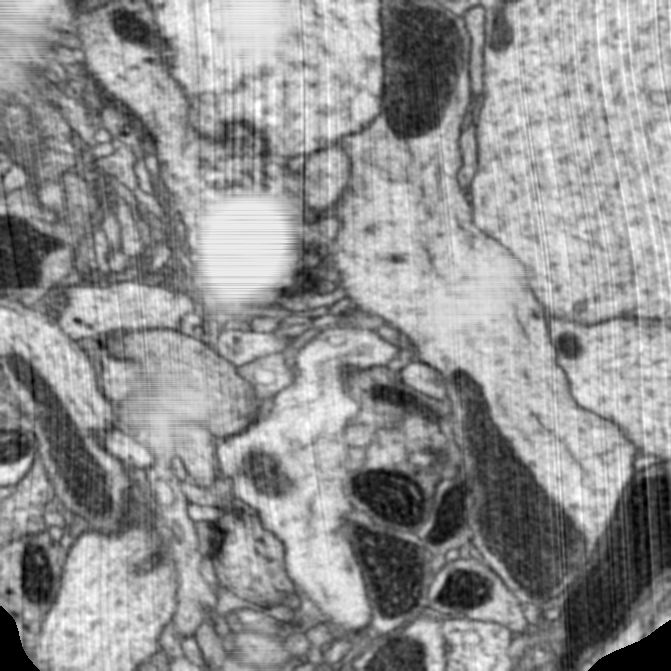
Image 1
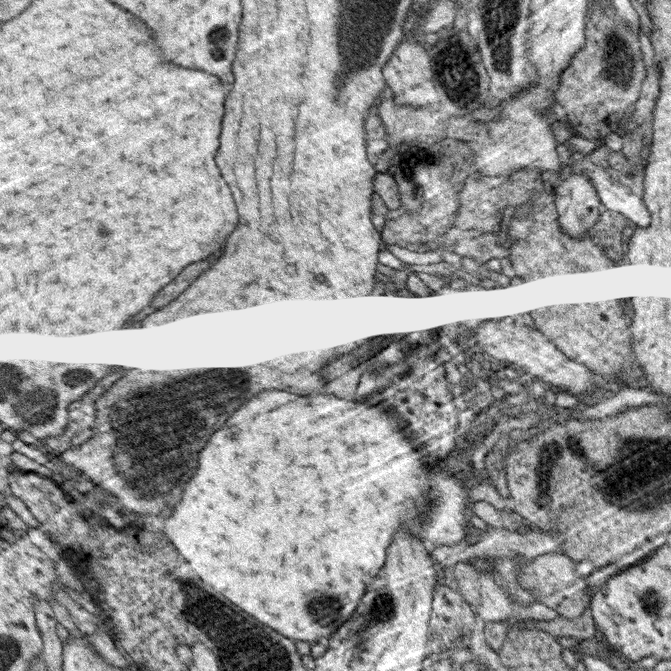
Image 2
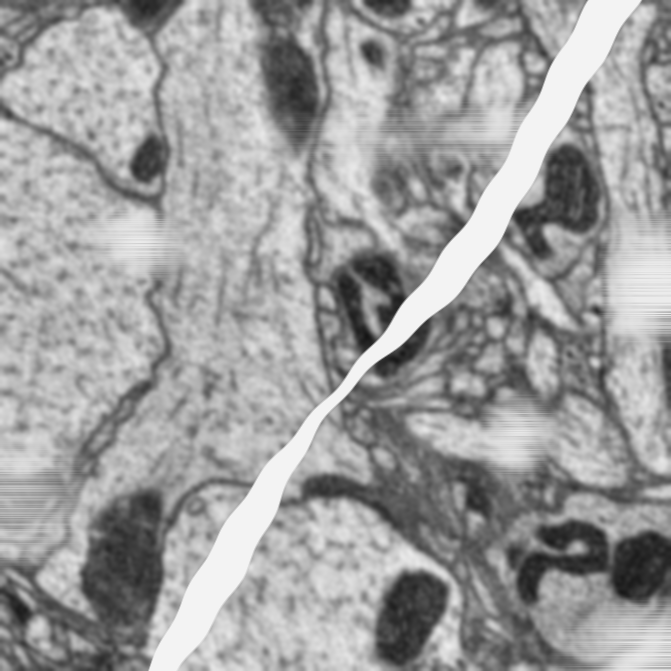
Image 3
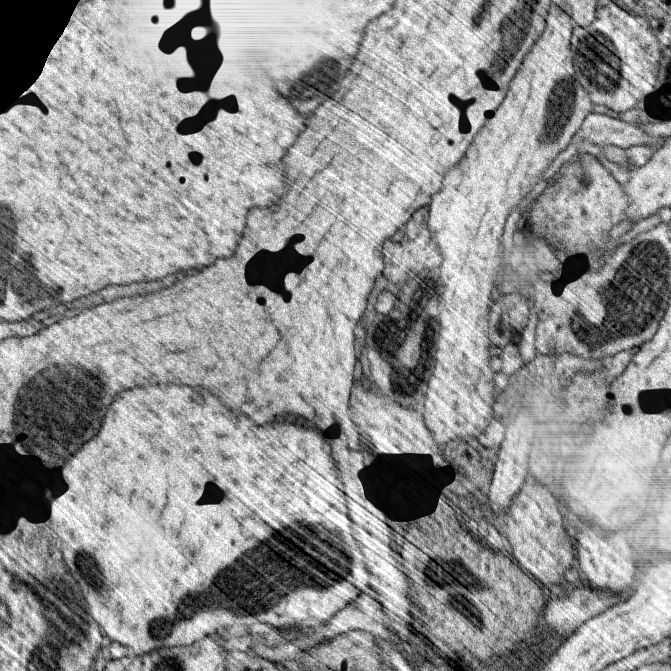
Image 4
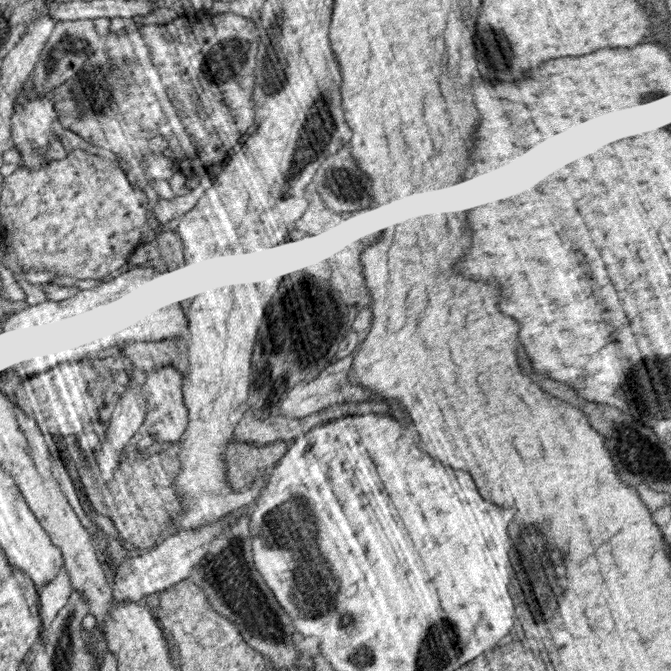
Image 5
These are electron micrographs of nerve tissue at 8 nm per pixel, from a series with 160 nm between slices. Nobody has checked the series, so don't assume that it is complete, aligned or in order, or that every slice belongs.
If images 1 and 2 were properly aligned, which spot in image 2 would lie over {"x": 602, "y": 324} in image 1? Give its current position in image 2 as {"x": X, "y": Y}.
{"x": 173, "y": 68}

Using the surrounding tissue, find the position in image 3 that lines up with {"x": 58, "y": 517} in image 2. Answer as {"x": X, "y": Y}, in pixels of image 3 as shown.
{"x": 21, "y": 629}

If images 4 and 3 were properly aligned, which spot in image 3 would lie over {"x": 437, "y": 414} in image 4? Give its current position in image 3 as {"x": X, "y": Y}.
{"x": 458, "y": 406}

